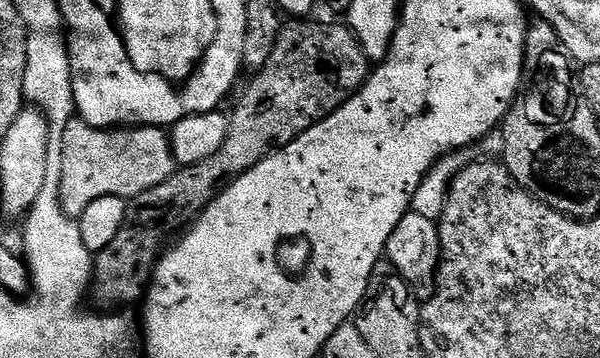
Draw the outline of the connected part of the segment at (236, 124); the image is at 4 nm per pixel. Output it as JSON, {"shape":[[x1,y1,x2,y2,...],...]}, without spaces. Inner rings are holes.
{"shape":[[296,20,293,21,296,22,293,26,285,25,281,29,270,58,260,71,251,75,252,83,245,88,236,111,231,111,226,141,222,144,222,148,218,148,214,156,202,160,197,166,177,169,176,173,162,180,162,184,150,188,150,192,142,192,137,198,128,202,126,220,122,220,118,236,114,236,113,242,106,244,106,248,102,248,100,253,95,255,94,277,90,287,90,302,93,302,91,303,93,307,128,308,131,302,139,303,146,293,145,287,152,281,152,274,156,270,157,262,160,261,160,255,169,249,170,243,177,235,191,227,231,179,245,174,250,168,254,168,262,160,281,150,283,146,290,145,295,138,302,136,302,132,314,128,314,124,318,124,339,106,346,104,346,100,350,100,360,85,368,79,370,73,368,57,360,47,359,38,347,25,331,26,328,22,308,21,312,20]]}

